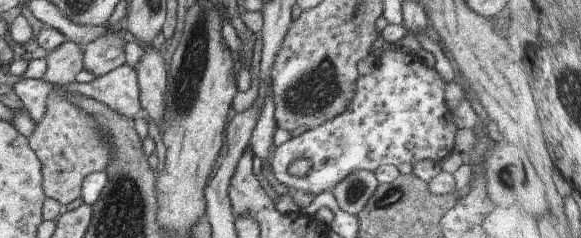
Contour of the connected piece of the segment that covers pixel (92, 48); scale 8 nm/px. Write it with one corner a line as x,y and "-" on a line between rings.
105,27
105,31
99,37
91,40
89,43
83,44
81,46
82,50
82,68
87,70
91,75
96,78
99,76
104,76
106,73
116,70
119,66
124,64
124,38
117,36
112,32
113,28

